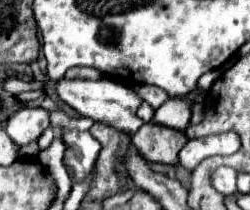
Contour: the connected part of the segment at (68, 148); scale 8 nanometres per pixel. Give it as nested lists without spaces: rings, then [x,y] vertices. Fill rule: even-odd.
[[[63,130],[55,134],[65,144],[63,164],[69,172],[71,180],[81,182],[93,168],[93,162],[97,160],[97,154],[101,150],[101,144],[91,136],[91,132],[79,132],[79,130]]]

